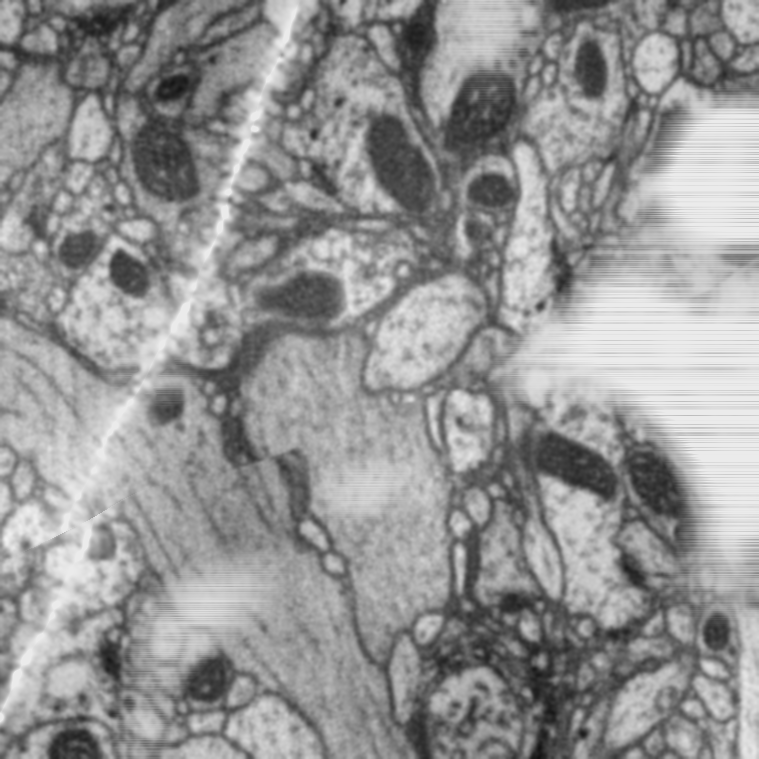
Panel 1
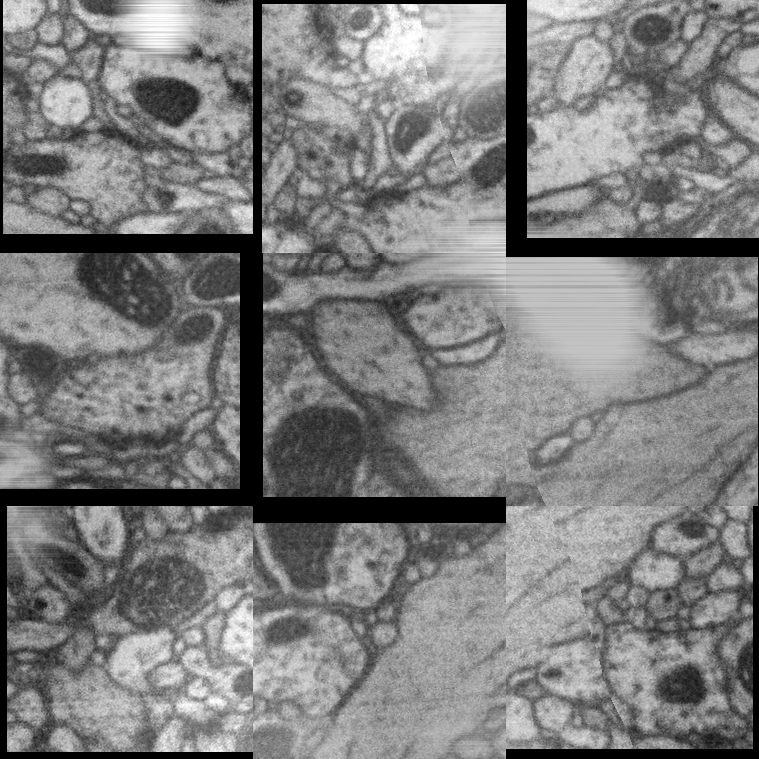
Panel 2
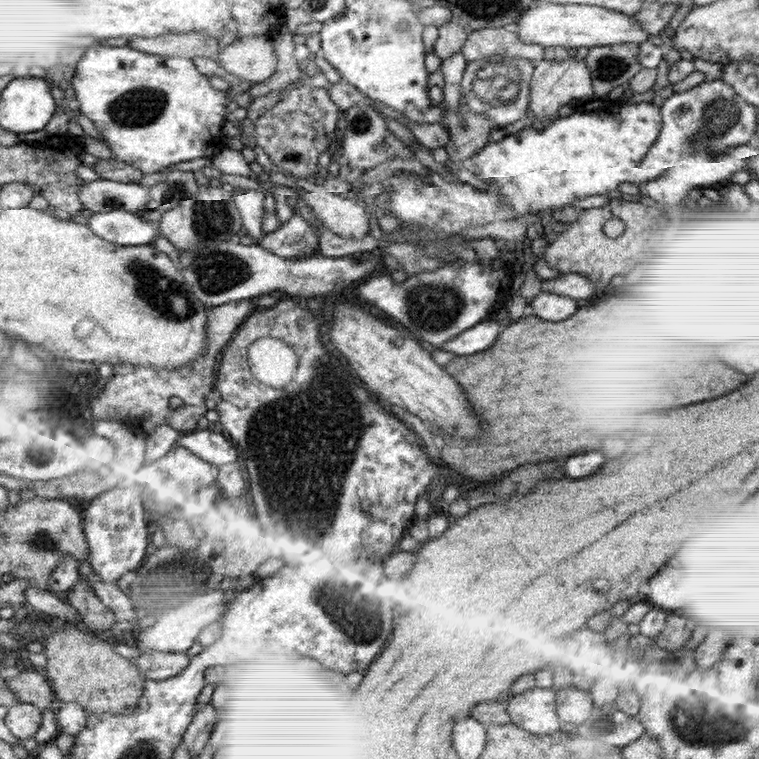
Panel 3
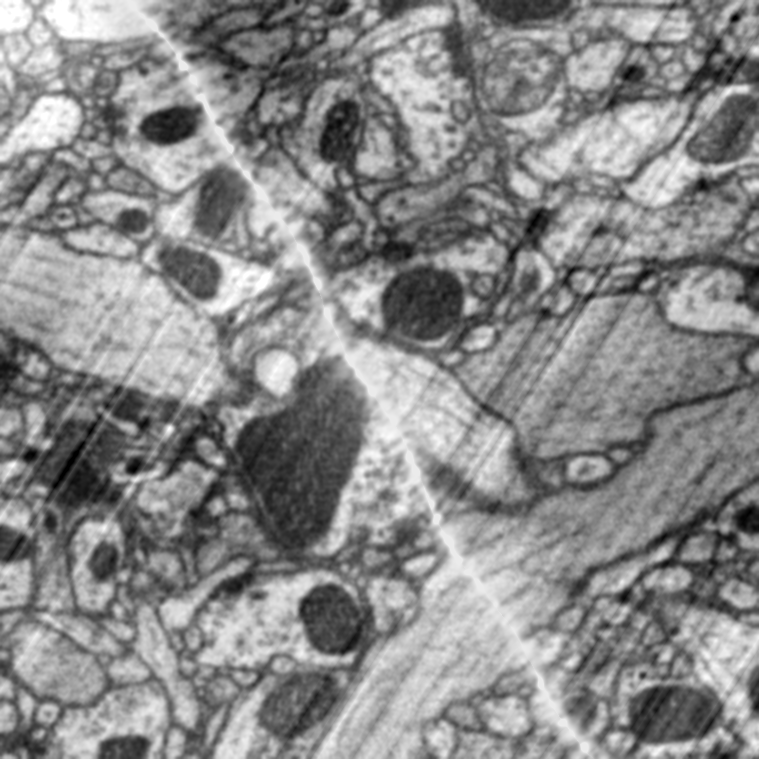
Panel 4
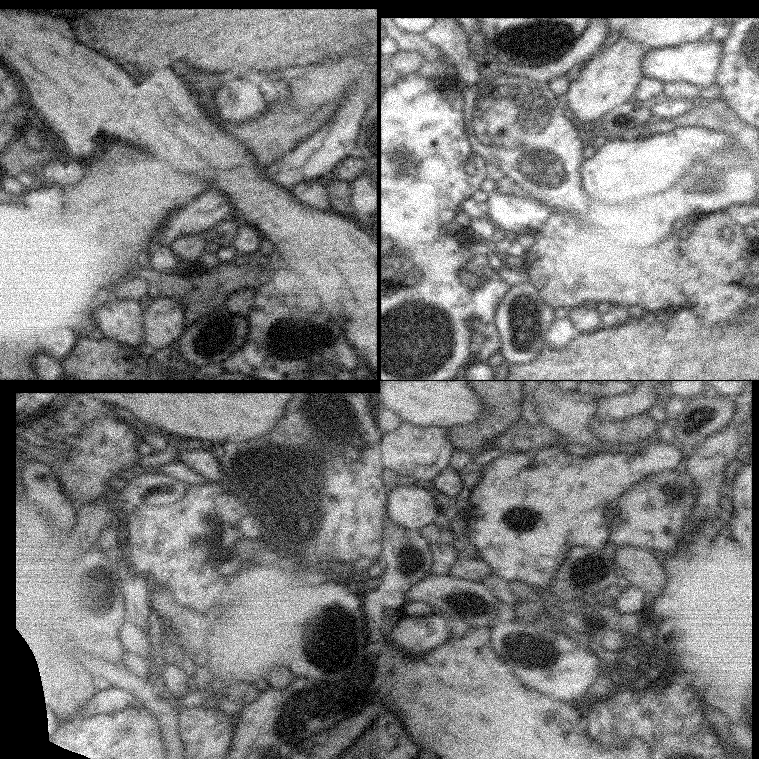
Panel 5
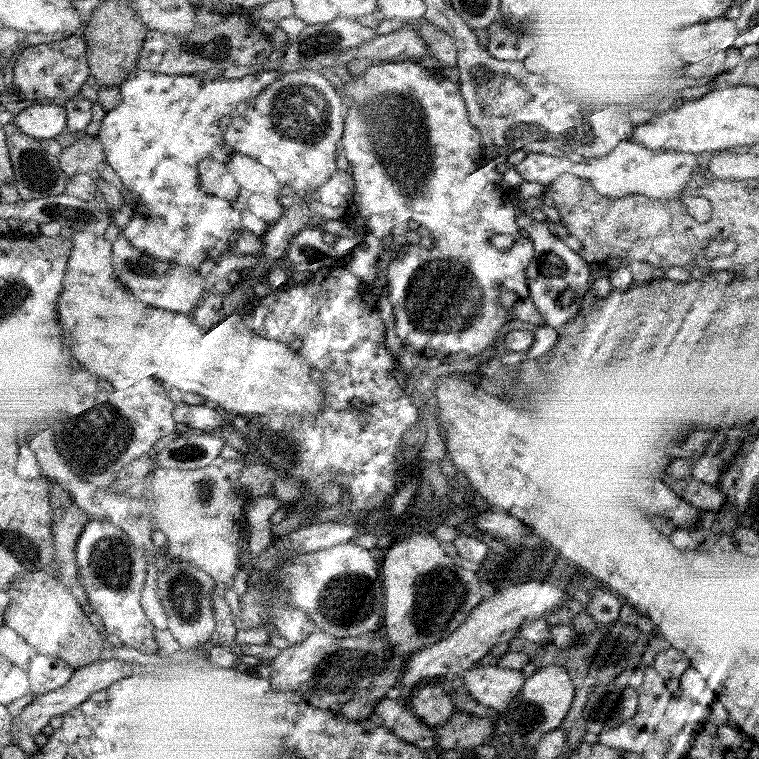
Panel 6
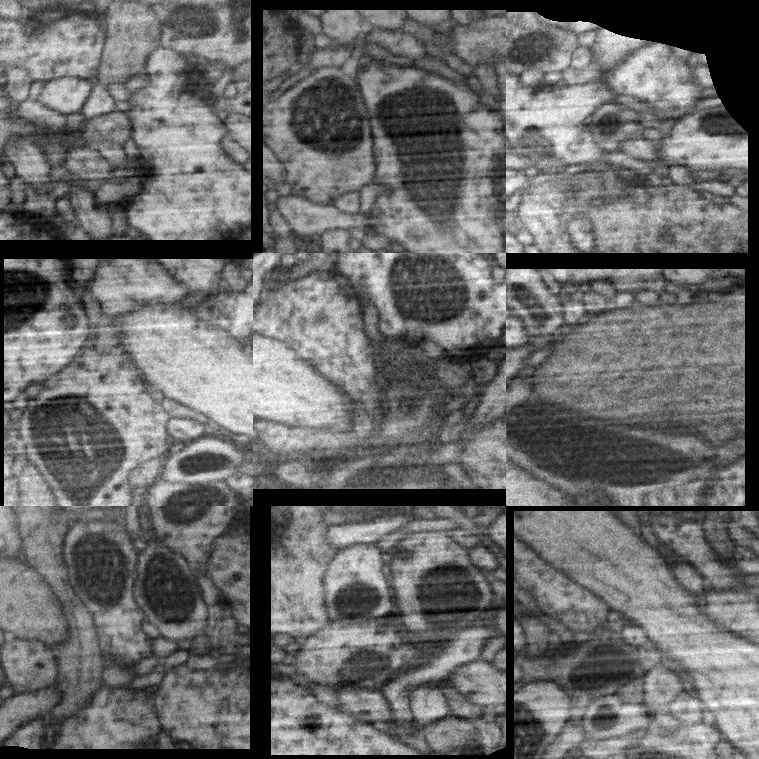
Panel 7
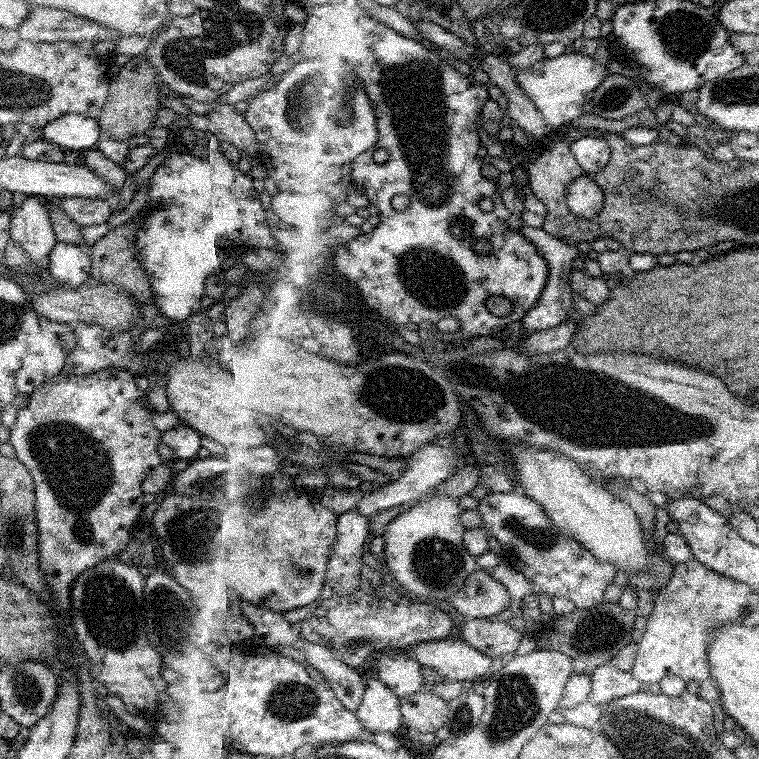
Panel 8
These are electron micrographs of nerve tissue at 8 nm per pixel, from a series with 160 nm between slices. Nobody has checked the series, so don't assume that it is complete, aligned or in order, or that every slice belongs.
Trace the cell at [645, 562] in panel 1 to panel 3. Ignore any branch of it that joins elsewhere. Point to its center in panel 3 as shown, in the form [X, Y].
[554, 84]

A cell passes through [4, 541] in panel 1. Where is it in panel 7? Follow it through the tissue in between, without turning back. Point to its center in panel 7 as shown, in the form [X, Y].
[481, 682]

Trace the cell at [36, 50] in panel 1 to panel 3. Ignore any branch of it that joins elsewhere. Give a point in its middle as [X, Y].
[30, 688]

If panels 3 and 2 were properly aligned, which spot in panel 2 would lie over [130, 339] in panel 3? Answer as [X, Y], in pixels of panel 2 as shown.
[115, 345]

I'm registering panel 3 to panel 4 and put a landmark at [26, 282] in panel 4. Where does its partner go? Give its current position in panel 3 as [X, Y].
[28, 270]

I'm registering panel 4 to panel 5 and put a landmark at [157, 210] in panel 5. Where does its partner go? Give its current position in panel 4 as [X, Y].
[522, 588]

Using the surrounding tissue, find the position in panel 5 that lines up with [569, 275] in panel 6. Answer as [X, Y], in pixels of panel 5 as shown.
[540, 315]

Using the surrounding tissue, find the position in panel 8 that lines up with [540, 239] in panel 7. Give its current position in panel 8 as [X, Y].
[553, 203]

